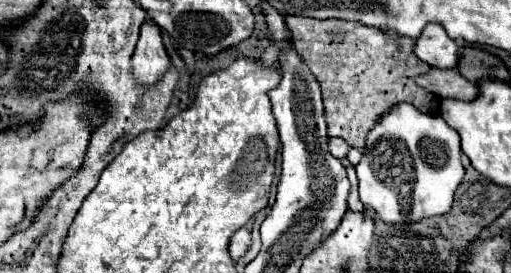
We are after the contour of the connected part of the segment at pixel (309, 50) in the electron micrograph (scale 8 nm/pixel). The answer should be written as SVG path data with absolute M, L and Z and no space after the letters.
M288 16L286 24L298 54L322 86L324 116L330 136L344 138L352 148L364 150L370 128L398 102L410 102L426 114L438 114L440 98L414 82L414 78L428 72L430 66L414 56L414 40L408 36L394 36L394 32L382 32L380 28L336 18L316 20Z

